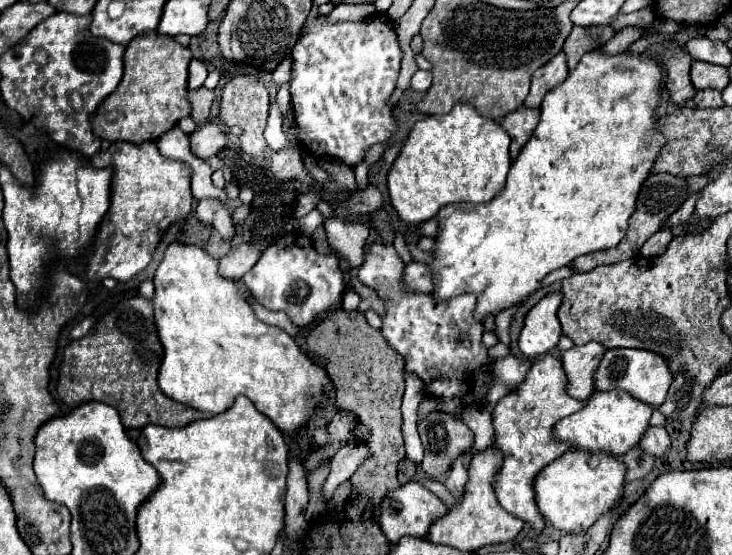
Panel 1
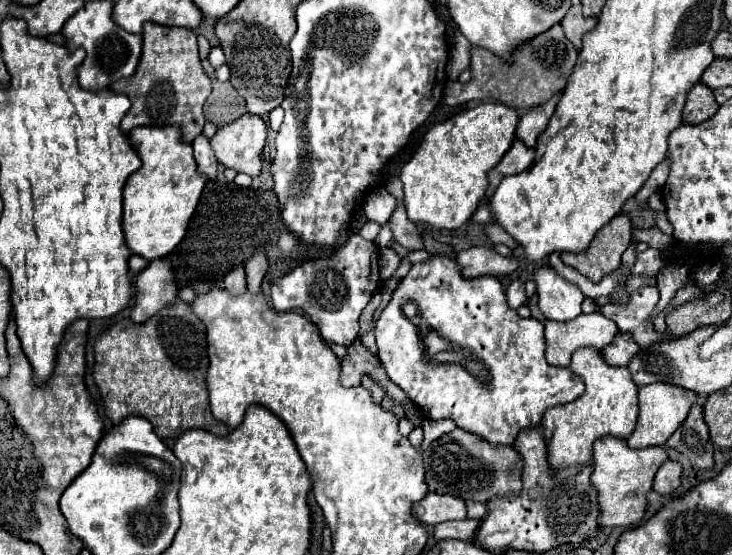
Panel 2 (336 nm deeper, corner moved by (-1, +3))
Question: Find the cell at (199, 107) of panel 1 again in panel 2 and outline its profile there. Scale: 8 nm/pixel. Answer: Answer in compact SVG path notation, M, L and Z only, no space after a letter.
M204 60L202 66L212 80L212 94L204 104L206 120L214 126L224 126L246 114L244 98L238 94L238 90L230 82L218 82L214 76L214 68L208 64L208 60Z

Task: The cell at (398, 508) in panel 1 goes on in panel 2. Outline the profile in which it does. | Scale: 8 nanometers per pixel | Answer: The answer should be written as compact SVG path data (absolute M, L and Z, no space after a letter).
M426 494L422 502L416 502L412 508L412 516L420 520L424 526L434 526L446 520L464 520L466 506L464 500L450 494Z

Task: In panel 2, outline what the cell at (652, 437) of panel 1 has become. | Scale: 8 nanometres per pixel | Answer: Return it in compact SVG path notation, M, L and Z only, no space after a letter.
M666 460L656 476L654 476L654 490L658 494L670 494L680 486L680 476L682 476L682 466L676 460Z

